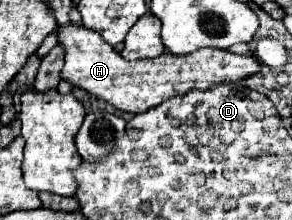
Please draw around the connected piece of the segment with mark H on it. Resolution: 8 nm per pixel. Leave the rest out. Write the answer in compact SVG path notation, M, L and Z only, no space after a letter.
M67 23L63 27L57 27L55 33L57 45L65 49L65 65L61 71L61 79L111 103L115 109L133 115L157 107L173 95L185 95L191 89L207 89L213 83L235 83L259 71L259 61L255 57L215 47L205 47L189 55L163 53L155 59L125 61L121 53L117 53L109 43L105 43L105 39L93 29Z

